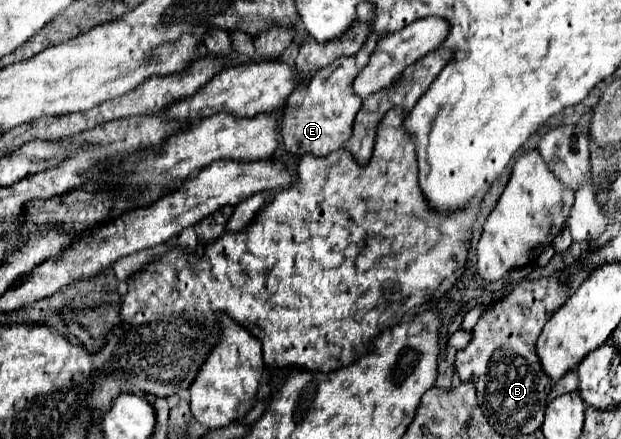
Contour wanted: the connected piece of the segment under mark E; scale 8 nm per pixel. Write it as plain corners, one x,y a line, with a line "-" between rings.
368,37
354,57
336,59
332,65
320,69
320,73
314,73
308,83
300,85
288,97
280,119
286,151
294,155
312,153
316,157
326,157
332,151
338,151
348,141
348,137
352,135
352,121
362,105
362,99
352,93
350,85
354,77
362,71
362,67
368,63
378,39
380,37

